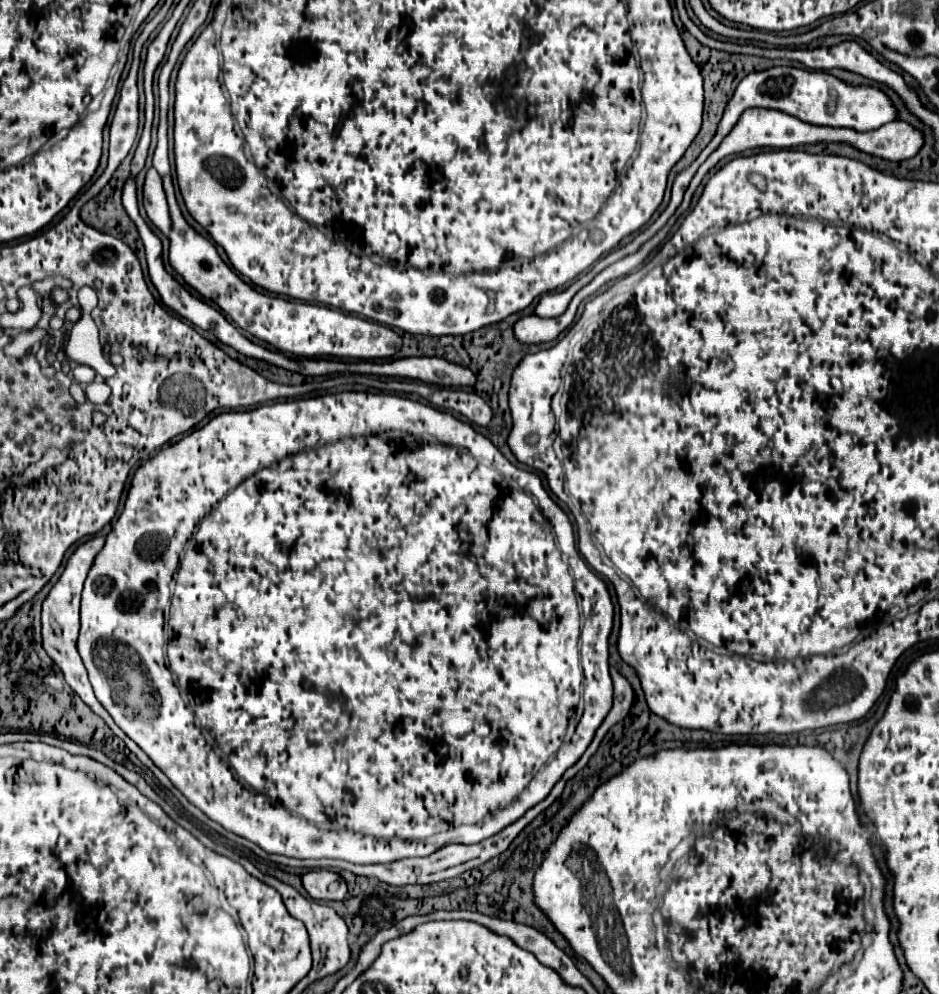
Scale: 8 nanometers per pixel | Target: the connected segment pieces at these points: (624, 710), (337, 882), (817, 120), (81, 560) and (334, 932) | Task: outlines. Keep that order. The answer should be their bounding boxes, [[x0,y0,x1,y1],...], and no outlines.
[[594,667,634,743],[302,869,348,901],[534,67,896,317],[42,537,104,661],[254,873,350,977]]

